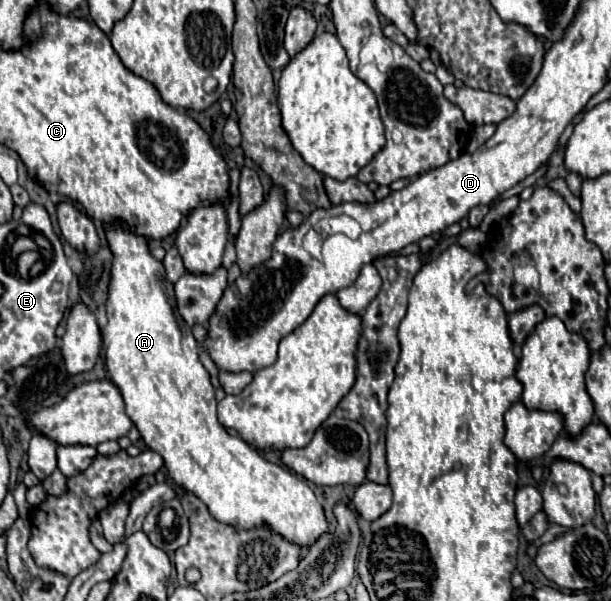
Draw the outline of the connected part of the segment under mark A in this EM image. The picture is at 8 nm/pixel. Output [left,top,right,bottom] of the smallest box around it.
[103,224,329,548]

